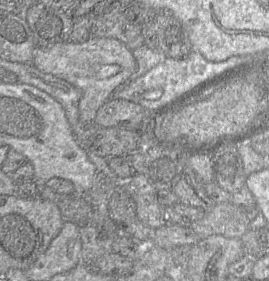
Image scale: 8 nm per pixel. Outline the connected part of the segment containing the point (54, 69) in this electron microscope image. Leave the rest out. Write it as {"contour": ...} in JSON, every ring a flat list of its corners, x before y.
{"contour":[[96,36,83,43,67,41,49,47,36,47,31,63,40,71,63,79,81,90,79,121,83,126,95,126,99,108,115,90,134,77,136,69,132,50,116,39]]}

